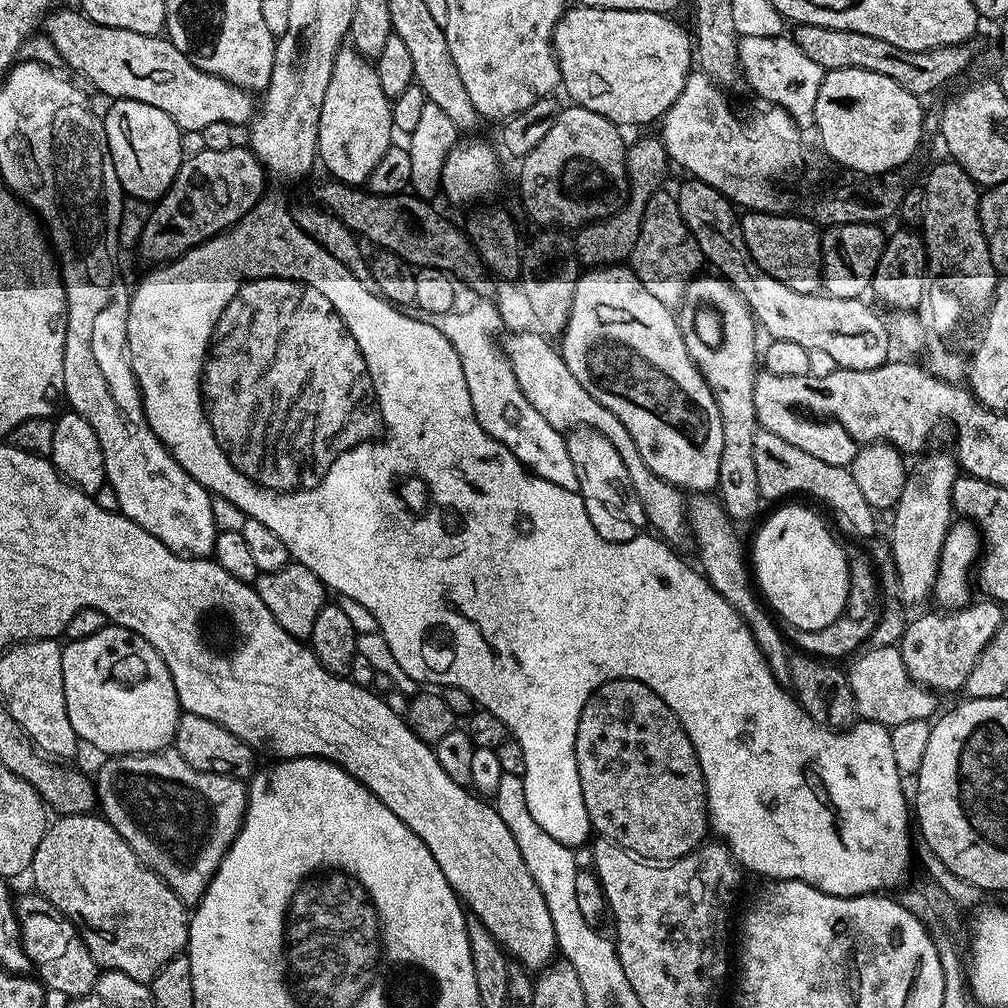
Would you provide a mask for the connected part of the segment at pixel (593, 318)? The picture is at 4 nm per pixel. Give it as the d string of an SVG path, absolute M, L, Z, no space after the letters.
M604 266L599 270L589 272L592 272L589 276L583 277L581 275L576 281L576 293L570 310L569 322L558 340L560 357L564 359L570 374L574 374L574 378L578 378L582 390L586 390L586 394L590 394L590 398L594 398L594 402L598 402L603 408L610 410L610 414L614 414L614 418L618 418L618 422L622 422L622 426L626 426L626 430L630 432L630 438L636 443L636 449L642 458L645 469L649 473L652 471L658 479L665 480L666 483L673 484L676 488L685 488L688 494L711 493L720 483L722 418L718 414L716 400L704 380L704 375L698 371L696 363L693 362L686 350L686 342L680 333L680 325L673 309L667 308L662 302L658 302L658 298L654 298L654 294L650 294L650 290L646 290L646 286L642 286L642 282L632 272L631 267Z

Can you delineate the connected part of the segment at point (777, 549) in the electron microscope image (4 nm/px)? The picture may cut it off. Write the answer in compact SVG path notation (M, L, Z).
M796 502L780 506L785 508L778 509L761 526L752 548L750 544L754 580L760 583L759 591L762 596L764 591L766 604L768 599L767 607L781 621L784 619L786 623L793 624L795 631L818 631L845 615L848 557L845 549L840 549L839 542L828 533L823 518L814 509L792 503Z

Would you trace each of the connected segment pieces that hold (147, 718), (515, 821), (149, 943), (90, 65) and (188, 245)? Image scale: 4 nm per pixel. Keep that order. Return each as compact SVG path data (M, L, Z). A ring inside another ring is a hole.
M109 626L98 630L98 634L91 635L90 638L82 640L74 640L63 645L64 653L62 654L62 682L66 690L66 710L70 714L70 726L74 726L77 737L81 741L84 740L88 744L93 744L100 752L108 752L113 757L131 756L133 754L147 754L150 752L158 752L167 749L176 738L176 723L179 722L182 709L178 702L178 694L174 690L174 682L170 670L166 666L166 662L162 662L160 655L155 652L146 641L134 635L133 632L128 632L125 628Z
M504 776L498 782L498 790L494 793L494 807L498 818L506 822L506 830L514 834L514 842L518 842L518 850L522 854L522 862L526 862L526 870L530 870L530 878L538 886L542 898L546 902L546 910L550 910L550 922L554 922L557 949L564 952L563 959L573 968L580 970L591 965L595 950L598 947L593 925L582 918L578 910L578 901L574 899L574 878L578 871L576 856L569 845L558 842L534 822L530 810L526 806L526 790L523 779Z
M85 814L82 816L60 816L53 819L49 823L47 832L44 833L42 842L38 842L38 850L32 859L32 867L30 869L30 877L36 883L35 891L43 896L45 900L50 901L53 909L65 920L76 925L76 930L86 942L86 946L90 950L90 954L94 958L94 962L104 970L115 970L121 972L122 975L129 976L141 982L150 982L153 980L166 966L166 962L170 962L175 956L181 955L188 947L188 922L190 919L189 909L184 901L177 898L175 892L145 864L140 861L134 854L134 850L122 838L122 834L118 834L118 830L114 830L114 826L110 826L110 822L104 819L100 814Z
M79 11L60 12L49 15L46 20L48 26L48 40L52 48L77 72L85 76L102 95L112 100L137 100L146 102L146 106L156 106L175 122L185 133L203 133L205 128L217 126L233 126L232 124L247 125L253 119L252 100L247 91L227 84L217 76L210 76L198 70L190 62L190 58L182 50L178 50L167 38L157 36L143 36L117 28L107 28L95 24Z
M233 146L221 152L200 150L193 160L185 159L180 165L176 181L168 187L168 191L160 197L155 205L156 213L148 216L144 225L143 236L140 237L138 252L148 260L164 260L160 262L175 262L185 254L199 249L209 240L227 233L233 226L241 223L244 216L260 204L264 195L264 178L266 171L247 147Z

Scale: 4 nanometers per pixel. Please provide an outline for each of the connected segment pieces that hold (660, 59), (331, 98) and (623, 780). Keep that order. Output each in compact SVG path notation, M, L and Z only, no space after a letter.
M569 7L556 24L552 50L560 67L563 91L572 95L573 105L594 110L613 124L652 124L663 117L682 94L694 68L694 40L689 29L672 24L673 17L663 12L638 10L606 10L605 8Z
M342 47L336 56L318 118L318 160L324 163L333 181L345 186L367 185L388 148L394 144L392 107L390 97L380 85L377 69L355 48Z
M629 688L632 688L629 692L616 692L613 696L601 695L584 707L576 735L582 798L586 802L592 832L604 839L601 841L628 852L638 860L667 866L692 855L705 843L704 835L709 835L706 782L694 746L672 711L646 688Z

